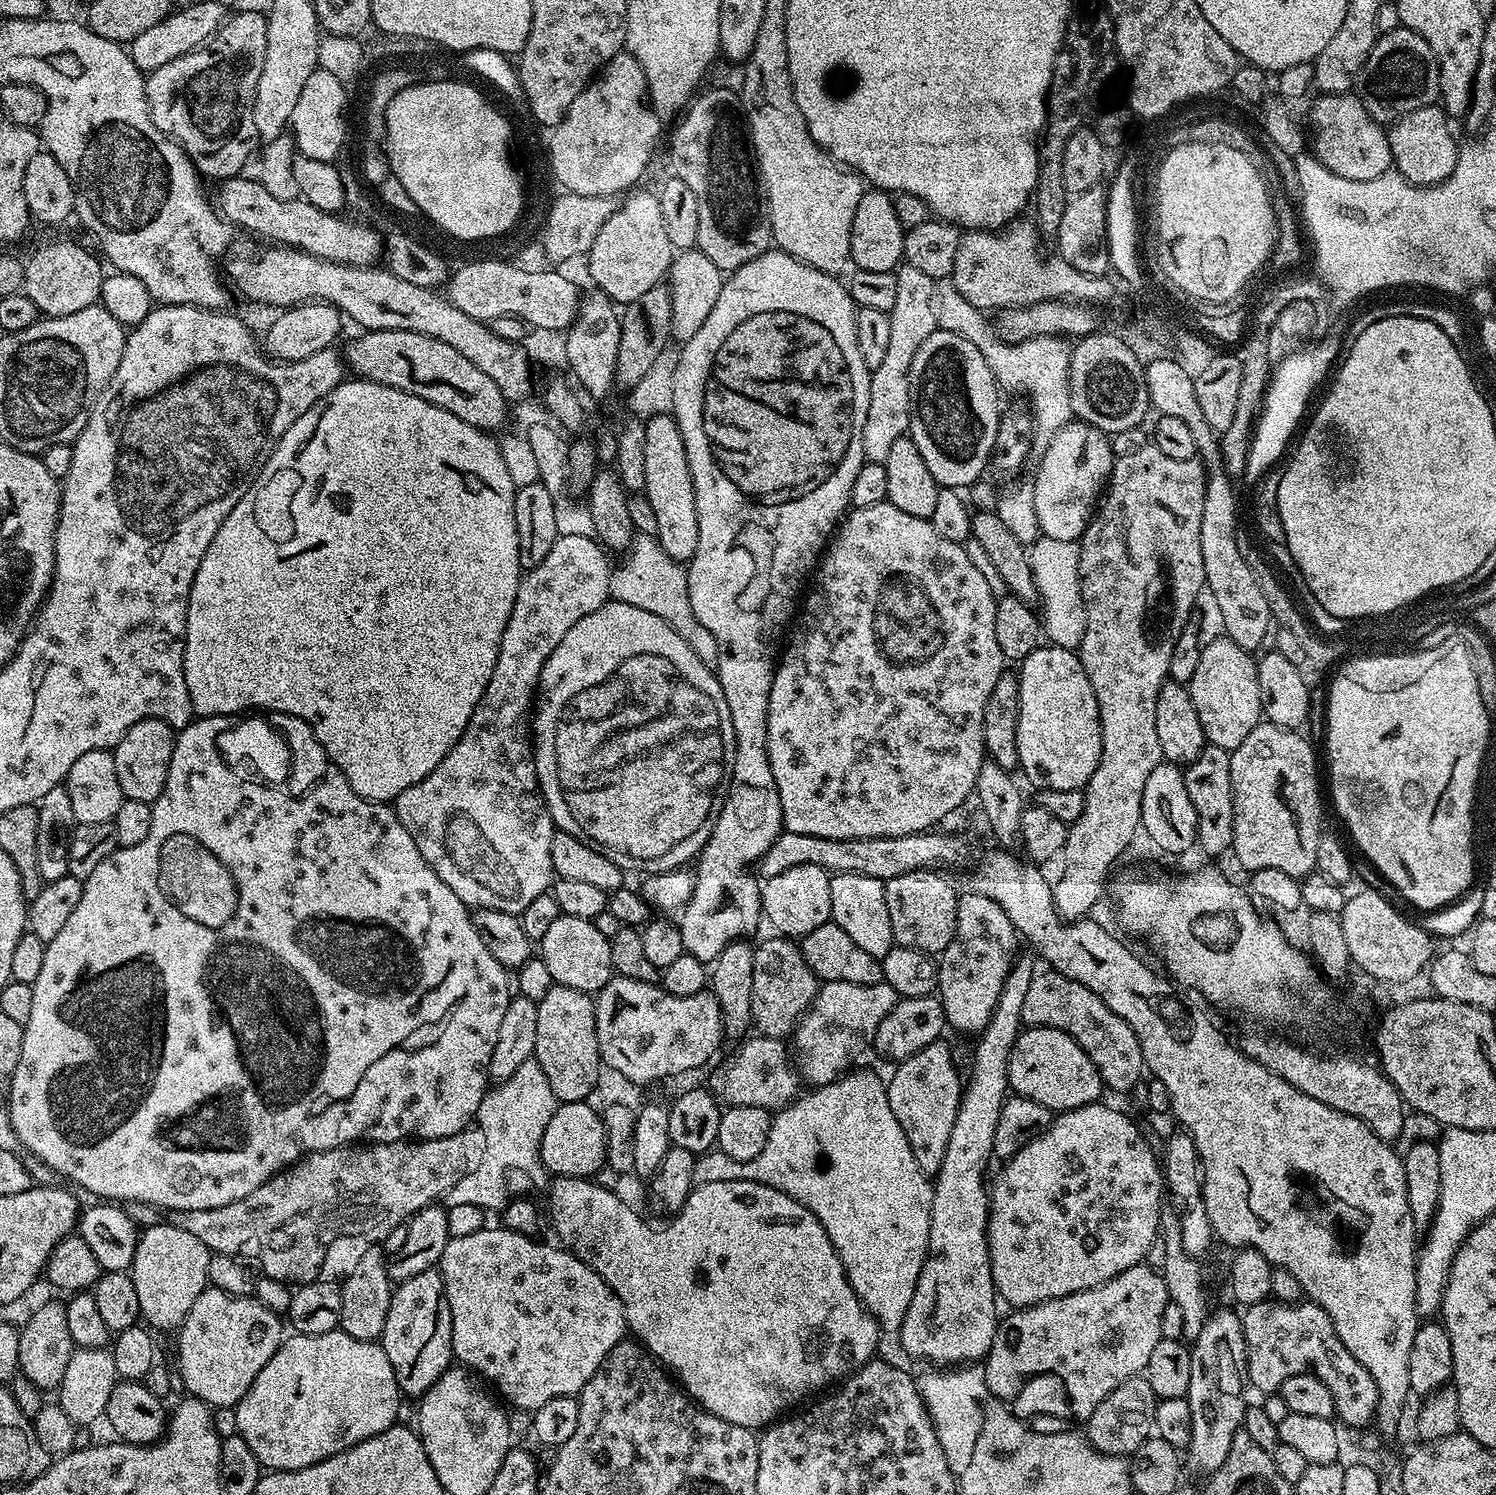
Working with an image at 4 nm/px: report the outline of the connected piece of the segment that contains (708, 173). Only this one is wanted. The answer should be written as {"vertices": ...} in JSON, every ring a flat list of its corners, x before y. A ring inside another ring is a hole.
{"vertices":[[712,88,709,92,702,96,697,95,687,107,687,110,679,117,680,125,672,132,672,172,671,175,675,179,686,182,686,186,690,186,690,191,694,193,694,198,698,198,698,238,696,239,696,248,702,254,706,254,706,258,710,258,710,262,714,262,714,266,718,266,721,272,731,274,736,272,742,266,746,266,754,258,758,258,763,252,769,251,773,247,772,227,768,221,768,213,765,205,762,203,762,188,758,183,758,169,756,166,756,157,752,150,752,140,748,136,748,122,744,114,744,102,739,91,731,92,728,88]]}

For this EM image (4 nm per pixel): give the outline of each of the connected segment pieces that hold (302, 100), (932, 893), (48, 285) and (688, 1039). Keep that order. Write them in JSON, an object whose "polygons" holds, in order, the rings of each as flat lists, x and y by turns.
{"polygons":[[[317,67,314,74,310,74,306,87,302,90,302,95,298,97,298,102,294,106,294,114,290,125,290,135,296,141,296,151,306,158,318,158,318,162,332,162,336,155,344,148,344,107,348,104,346,85,334,78,329,71]],[[936,870,911,872,884,881,886,910,890,910,893,941,901,948,913,948,939,954,950,946,956,933,956,901,958,892]],[[56,240,38,249,32,257,27,257,23,292,30,298,30,302,34,302,37,313,48,318,78,314,78,310,86,310,101,299,100,288,106,272,100,269,101,261,97,253,93,252,87,252,82,245,72,240]],[[613,975,594,996,596,1002,596,1029,598,1050,606,1067,613,1067,625,1081,632,1084,652,1084,691,1068,700,1068,726,1040,724,1023,716,996,711,990,690,994,690,998,678,998,664,991,659,983,647,984,634,978]]]}

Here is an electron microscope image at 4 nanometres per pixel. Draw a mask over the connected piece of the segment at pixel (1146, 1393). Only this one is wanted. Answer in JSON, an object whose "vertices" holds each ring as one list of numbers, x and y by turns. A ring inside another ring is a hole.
{"vertices":[[1142,1374,1126,1378,1118,1390,1110,1390,1102,1402,1098,1402,1098,1410,1090,1414,1086,1421,1086,1435,1088,1441,1103,1452,1105,1456,1131,1457,1142,1442,1146,1442,1148,1437,1153,1435,1156,1427,1156,1406,1157,1398,1150,1382]]}

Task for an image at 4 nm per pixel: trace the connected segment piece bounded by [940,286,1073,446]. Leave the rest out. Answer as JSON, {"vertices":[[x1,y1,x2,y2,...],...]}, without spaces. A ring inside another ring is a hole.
{"vertices":[[951,286,940,289,940,328,945,332,953,332,966,342,974,342,978,350,982,350,982,358,990,366,996,376,997,385,1005,386,1012,392,1025,392,1032,399,1030,411,1035,419,1035,443,1047,445,1062,426,1066,426,1073,419,1068,393,1068,371,1072,350,1067,339,1058,336,1035,336,1017,344,1007,344,996,335,991,319,987,320,981,309,974,307,958,290]]}

